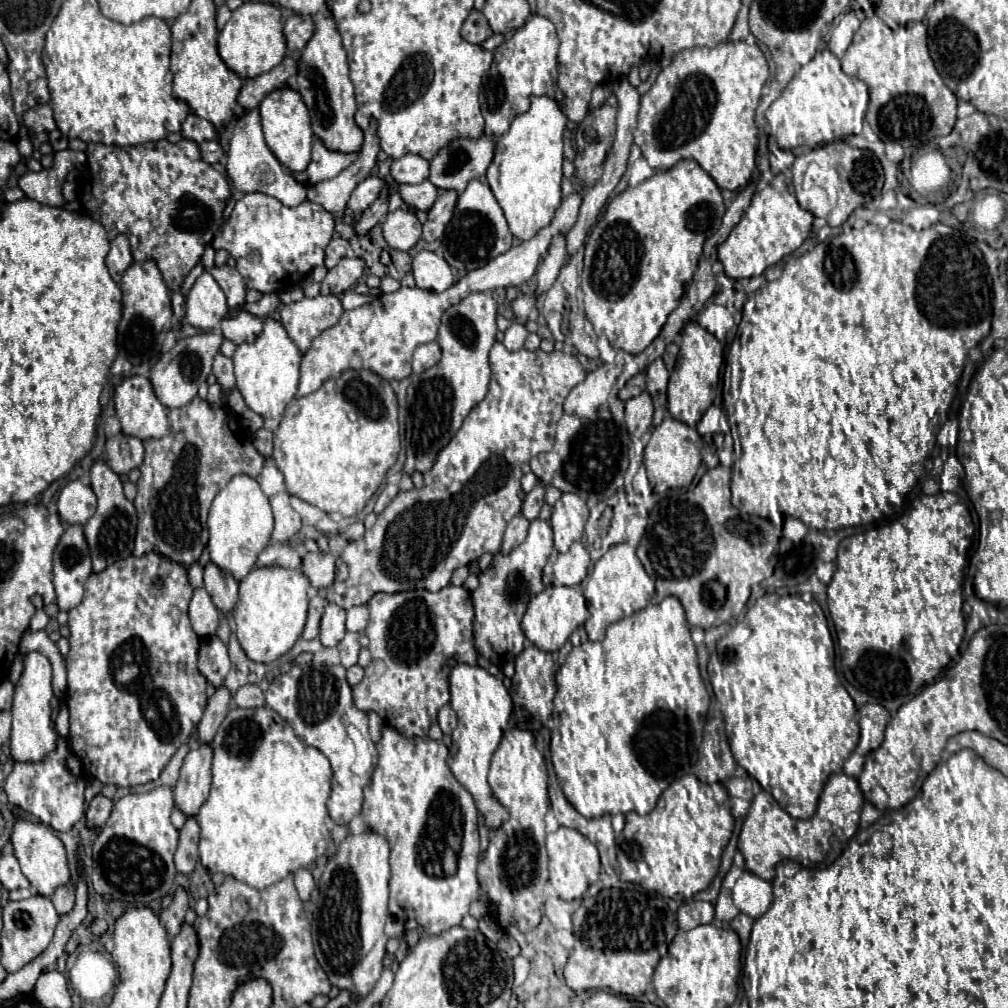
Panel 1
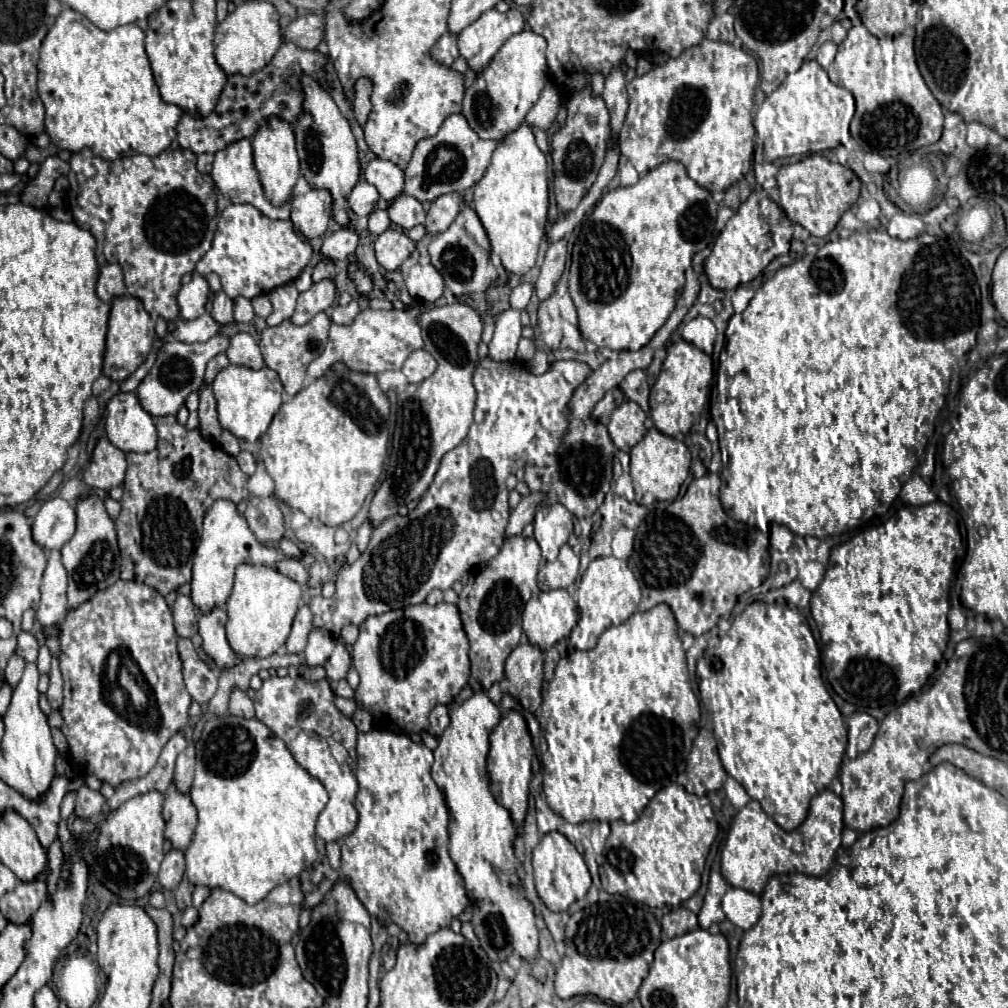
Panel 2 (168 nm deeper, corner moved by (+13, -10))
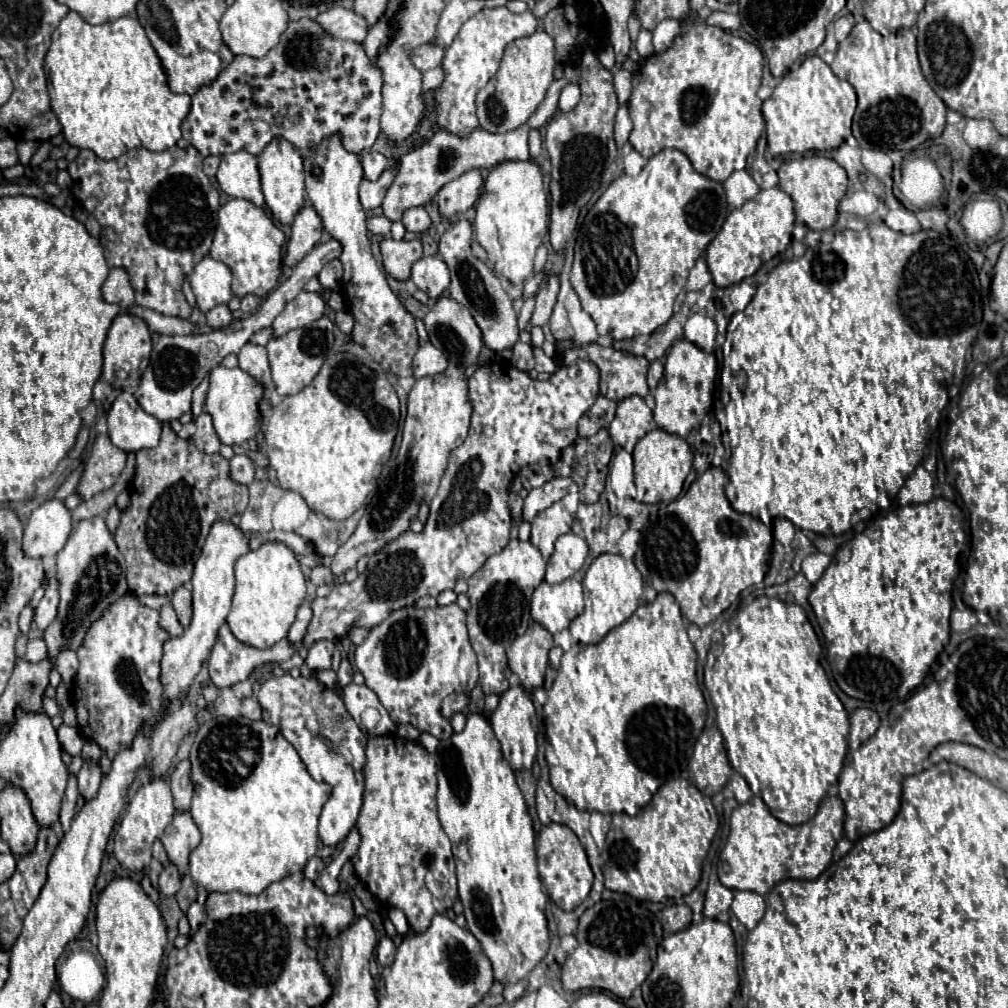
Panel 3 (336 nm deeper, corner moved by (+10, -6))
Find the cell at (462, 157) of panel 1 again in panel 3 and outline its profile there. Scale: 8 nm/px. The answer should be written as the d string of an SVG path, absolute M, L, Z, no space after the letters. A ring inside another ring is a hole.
M521 125L519 129L513 129L503 135L487 133L481 127L473 129L469 137L459 137L449 131L441 131L441 129L435 131L433 137L429 137L421 147L413 149L411 153L399 159L399 173L393 185L389 187L383 199L383 205L381 205L383 215L389 217L391 221L399 221L405 209L433 201L437 191L445 183L461 177L465 171L489 169L505 159L527 159L529 157L527 133L529 133L529 125Z

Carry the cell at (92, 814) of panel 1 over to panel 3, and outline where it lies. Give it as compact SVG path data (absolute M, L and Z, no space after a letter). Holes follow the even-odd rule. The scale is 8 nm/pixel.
M91 761L89 763L83 763L81 771L77 773L77 781L79 781L79 793L83 795L85 801L97 797L101 779L103 779L103 773L101 773L101 767L99 765L95 765Z

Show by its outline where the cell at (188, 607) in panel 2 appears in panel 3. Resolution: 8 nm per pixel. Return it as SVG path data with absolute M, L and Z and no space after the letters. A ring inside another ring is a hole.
M179 587L173 593L173 607L179 617L179 623L183 627L189 627L189 623L191 623L191 591L185 587Z

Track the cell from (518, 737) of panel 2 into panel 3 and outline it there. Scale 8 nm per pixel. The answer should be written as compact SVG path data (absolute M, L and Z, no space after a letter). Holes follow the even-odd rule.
M519 685L519 687L511 687L501 695L499 707L495 709L495 713L491 715L491 727L495 731L495 737L501 743L501 751L503 757L507 759L507 763L511 765L513 771L529 771L531 765L534 764L537 755L537 733L532 724L532 717L536 716L534 704L531 703L529 693Z

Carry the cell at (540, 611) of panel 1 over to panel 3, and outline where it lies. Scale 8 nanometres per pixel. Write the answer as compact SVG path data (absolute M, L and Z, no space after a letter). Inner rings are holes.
M569 577L563 583L541 583L531 599L531 619L543 625L549 633L559 633L583 611L583 589L579 577Z

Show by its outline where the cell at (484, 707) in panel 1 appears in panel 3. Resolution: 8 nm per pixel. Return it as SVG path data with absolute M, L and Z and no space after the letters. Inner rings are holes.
M471 713L465 729L439 745L437 781L439 821L453 843L467 929L491 959L495 979L517 983L547 955L547 895L537 873L535 831L527 805L483 713Z

